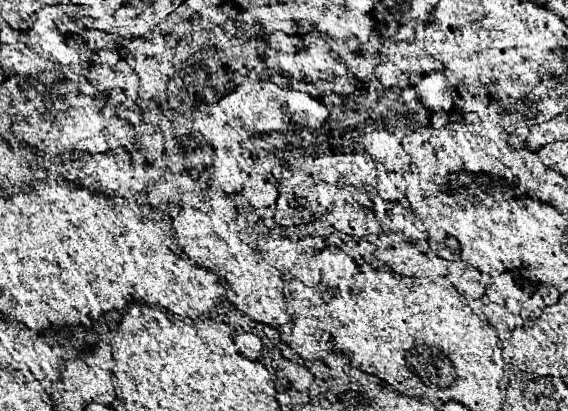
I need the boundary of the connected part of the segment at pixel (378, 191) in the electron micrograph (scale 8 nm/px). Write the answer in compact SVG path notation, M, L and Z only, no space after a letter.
M379 171L375 185L373 185L373 207L379 213L387 213L395 207L407 207L409 203L405 199L405 179L401 173L393 171Z

